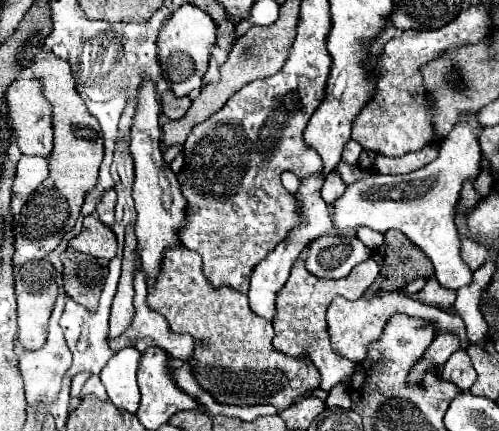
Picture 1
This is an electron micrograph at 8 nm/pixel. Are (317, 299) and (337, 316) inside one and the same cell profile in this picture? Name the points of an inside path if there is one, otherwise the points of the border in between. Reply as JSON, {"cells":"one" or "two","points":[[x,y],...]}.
{"cells":"two","points":[[342,356],[334,353],[330,345],[326,323],[328,307],[335,296],[342,296],[350,301],[355,301],[365,294]]}

